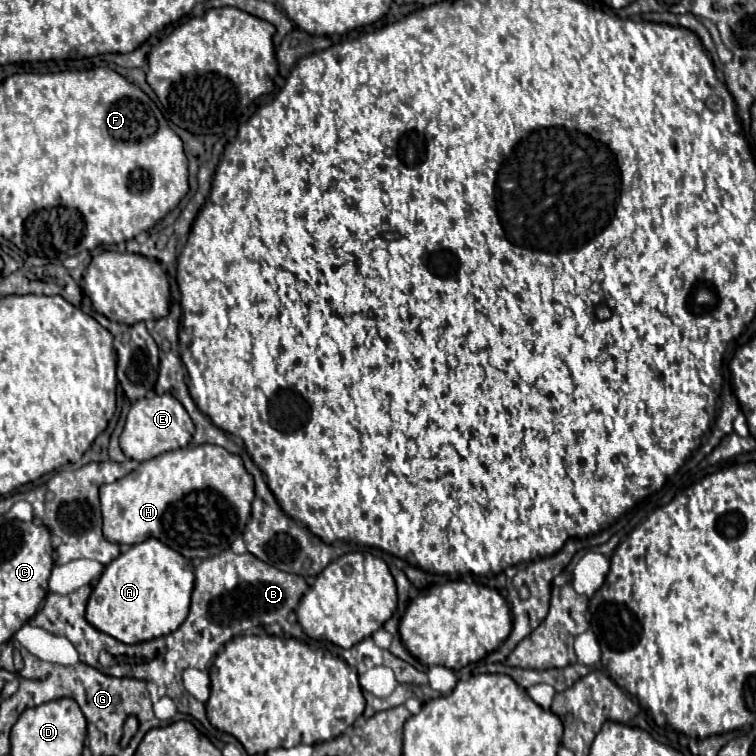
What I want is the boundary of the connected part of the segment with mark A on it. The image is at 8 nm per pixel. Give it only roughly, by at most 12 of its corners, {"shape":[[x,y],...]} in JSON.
{"shape":[[156,538],[112,560],[86,606],[138,644],[188,616],[194,572]]}

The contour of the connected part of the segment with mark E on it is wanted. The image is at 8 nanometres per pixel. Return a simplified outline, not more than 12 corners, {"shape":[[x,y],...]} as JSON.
{"shape":[[172,394],[132,404],[120,436],[144,462],[188,446],[194,424]]}

